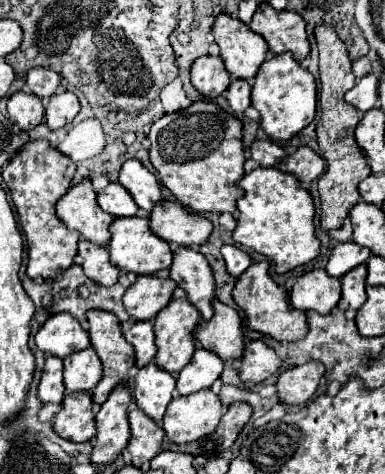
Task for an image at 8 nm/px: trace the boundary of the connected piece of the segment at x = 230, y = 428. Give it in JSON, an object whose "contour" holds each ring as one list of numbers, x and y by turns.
{"contour":[[234,402,228,406,218,428,210,436,200,438,190,444,182,444,182,446,174,444,172,450,188,452,192,456,208,456,210,454,210,458,216,458,234,444,240,430,244,428,244,424,250,420,250,416,252,416,252,408,246,402]]}

